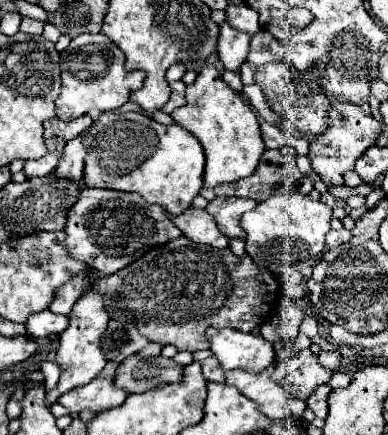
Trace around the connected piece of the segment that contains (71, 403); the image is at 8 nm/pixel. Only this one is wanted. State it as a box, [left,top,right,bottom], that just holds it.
[58,362,126,414]

